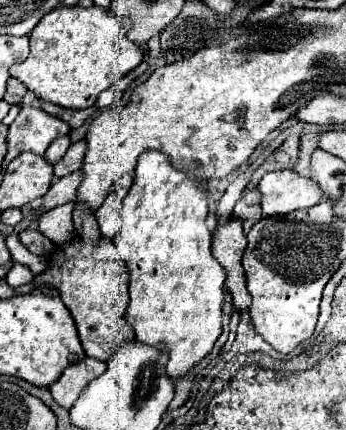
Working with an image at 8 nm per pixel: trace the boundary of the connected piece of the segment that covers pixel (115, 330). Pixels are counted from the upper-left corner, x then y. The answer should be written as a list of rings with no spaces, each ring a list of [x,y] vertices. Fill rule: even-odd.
[[[78,239],[76,243],[58,245],[48,261],[50,267],[34,277],[34,281],[40,287],[50,285],[60,291],[60,299],[76,321],[86,355],[108,363],[126,341],[134,339],[134,331],[124,315],[128,307],[128,277],[116,245],[110,239],[100,239],[100,243],[92,247],[84,239]]]

